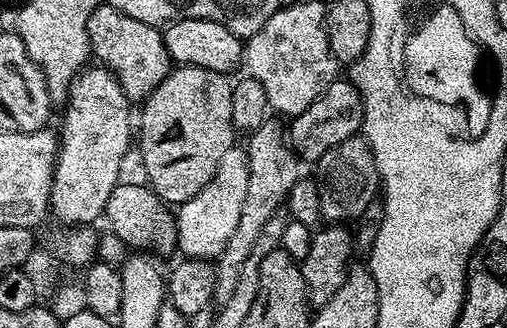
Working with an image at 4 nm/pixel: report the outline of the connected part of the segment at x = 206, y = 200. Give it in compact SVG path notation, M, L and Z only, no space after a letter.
M235 146L224 153L224 158L220 158L220 166L216 166L212 182L208 182L208 186L204 186L196 198L188 198L188 202L177 205L177 251L192 260L213 261L222 253L224 246L228 246L228 238L232 238L236 231L236 225L240 222L240 209L247 195L248 154L245 147Z

